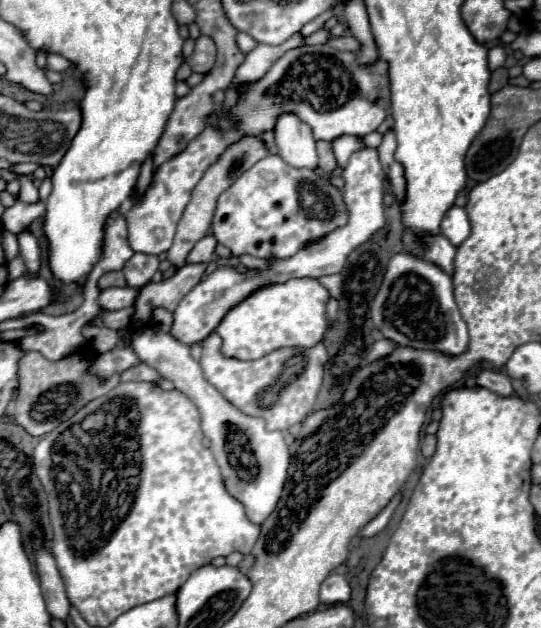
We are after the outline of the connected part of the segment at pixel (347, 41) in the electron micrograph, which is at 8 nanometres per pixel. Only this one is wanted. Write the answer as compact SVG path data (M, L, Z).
M350 33L338 37L338 39L330 39L328 45L332 45L334 49L340 49L340 51L354 51L354 49L360 49L360 43L356 41L356 37L352 37Z

